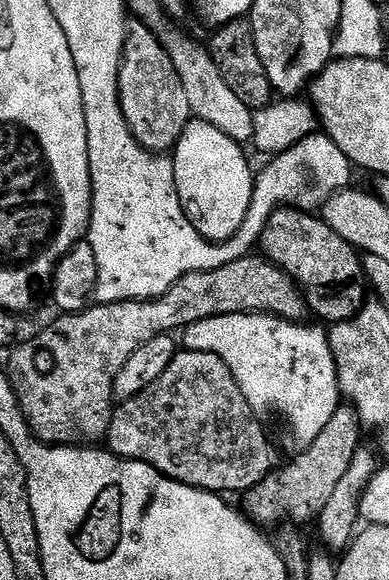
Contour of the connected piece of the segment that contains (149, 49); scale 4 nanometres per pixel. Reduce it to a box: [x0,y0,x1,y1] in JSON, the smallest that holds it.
[118,23,192,154]

